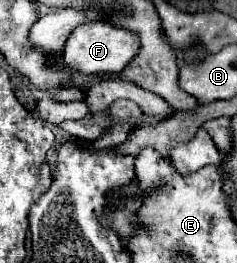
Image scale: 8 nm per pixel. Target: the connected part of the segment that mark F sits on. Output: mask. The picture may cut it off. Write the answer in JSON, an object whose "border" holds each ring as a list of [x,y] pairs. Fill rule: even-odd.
{"border":[[[89,22],[77,26],[77,30],[73,30],[73,34],[69,36],[63,48],[63,62],[67,68],[83,74],[119,74],[131,62],[131,58],[137,56],[137,52],[137,34],[119,26],[111,26],[109,22]]]}

